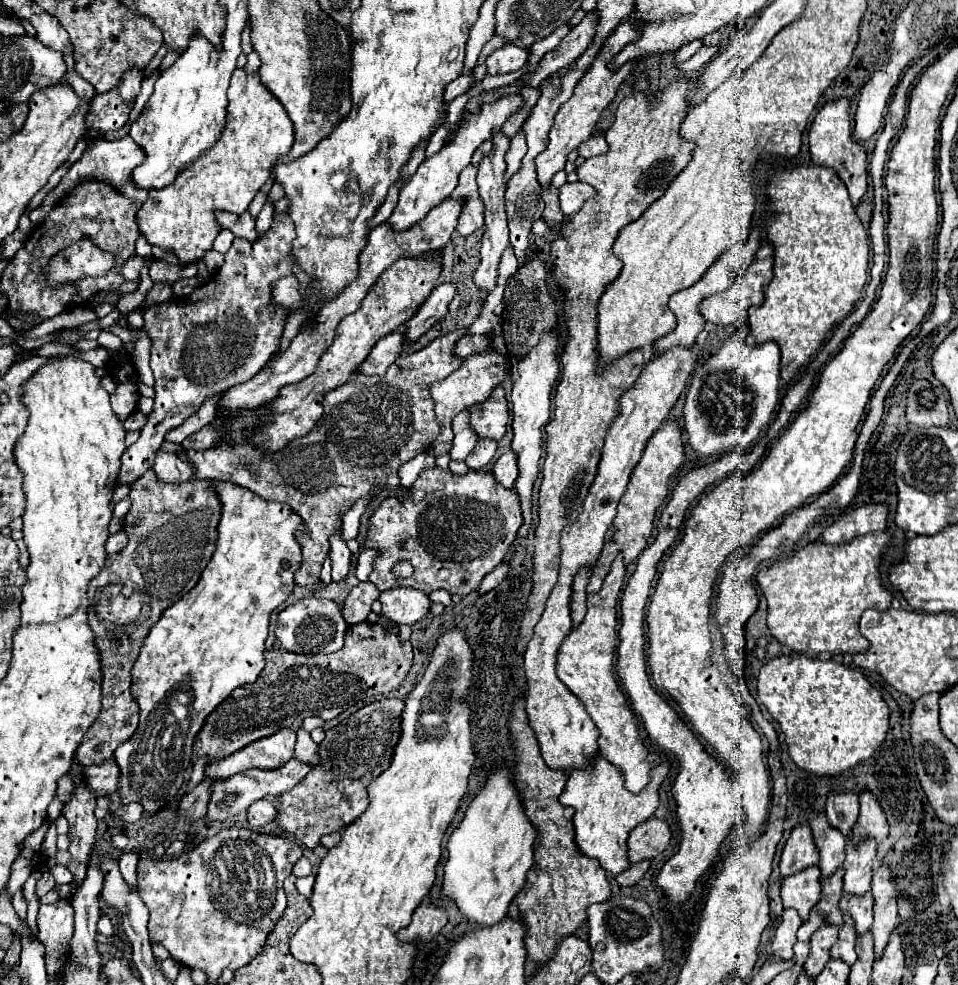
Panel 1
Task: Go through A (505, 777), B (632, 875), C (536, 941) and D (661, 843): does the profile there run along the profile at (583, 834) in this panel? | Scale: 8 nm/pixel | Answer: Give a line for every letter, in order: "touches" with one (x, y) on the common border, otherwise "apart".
A: apart
B: touches (623, 871)
C: touches (573, 829)
D: touches (629, 835)

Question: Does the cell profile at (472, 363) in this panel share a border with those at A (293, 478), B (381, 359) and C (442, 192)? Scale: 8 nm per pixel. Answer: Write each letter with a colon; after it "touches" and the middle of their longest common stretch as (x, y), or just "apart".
A: touches (433, 403)
B: apart
C: apart

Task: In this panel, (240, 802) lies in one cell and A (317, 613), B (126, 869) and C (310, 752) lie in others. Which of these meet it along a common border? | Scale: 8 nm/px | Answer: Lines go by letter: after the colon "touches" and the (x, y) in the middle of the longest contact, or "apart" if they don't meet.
A: apart
B: apart
C: touches (304, 760)

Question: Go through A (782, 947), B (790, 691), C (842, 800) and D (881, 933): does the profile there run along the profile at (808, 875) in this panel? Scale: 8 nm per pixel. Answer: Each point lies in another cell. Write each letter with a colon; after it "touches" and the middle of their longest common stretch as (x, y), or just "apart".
A: touches (796, 911)
B: apart
C: apart
D: apart

